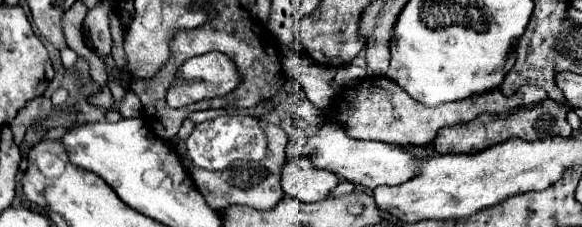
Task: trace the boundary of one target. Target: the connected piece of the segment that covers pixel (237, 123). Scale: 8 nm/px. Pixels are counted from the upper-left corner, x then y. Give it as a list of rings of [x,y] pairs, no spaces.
[[[225,115],[225,117],[215,117],[211,121],[203,121],[195,127],[191,137],[187,139],[187,157],[195,167],[209,169],[209,171],[223,171],[231,163],[239,159],[249,159],[249,161],[261,161],[267,153],[267,137],[261,131],[257,117],[247,115]]]

